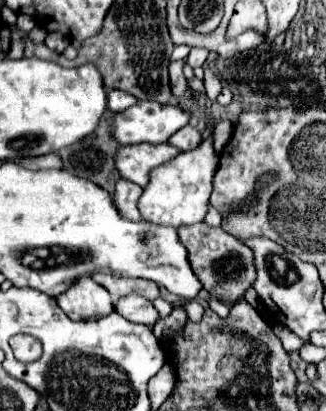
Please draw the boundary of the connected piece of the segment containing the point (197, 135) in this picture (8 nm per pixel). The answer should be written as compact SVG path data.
M185 126L185 130L179 130L179 134L173 134L173 138L169 140L169 144L177 146L177 148L183 150L183 152L197 148L201 142L203 142L203 136L201 136L201 132L199 132L197 128L193 128L193 126Z

